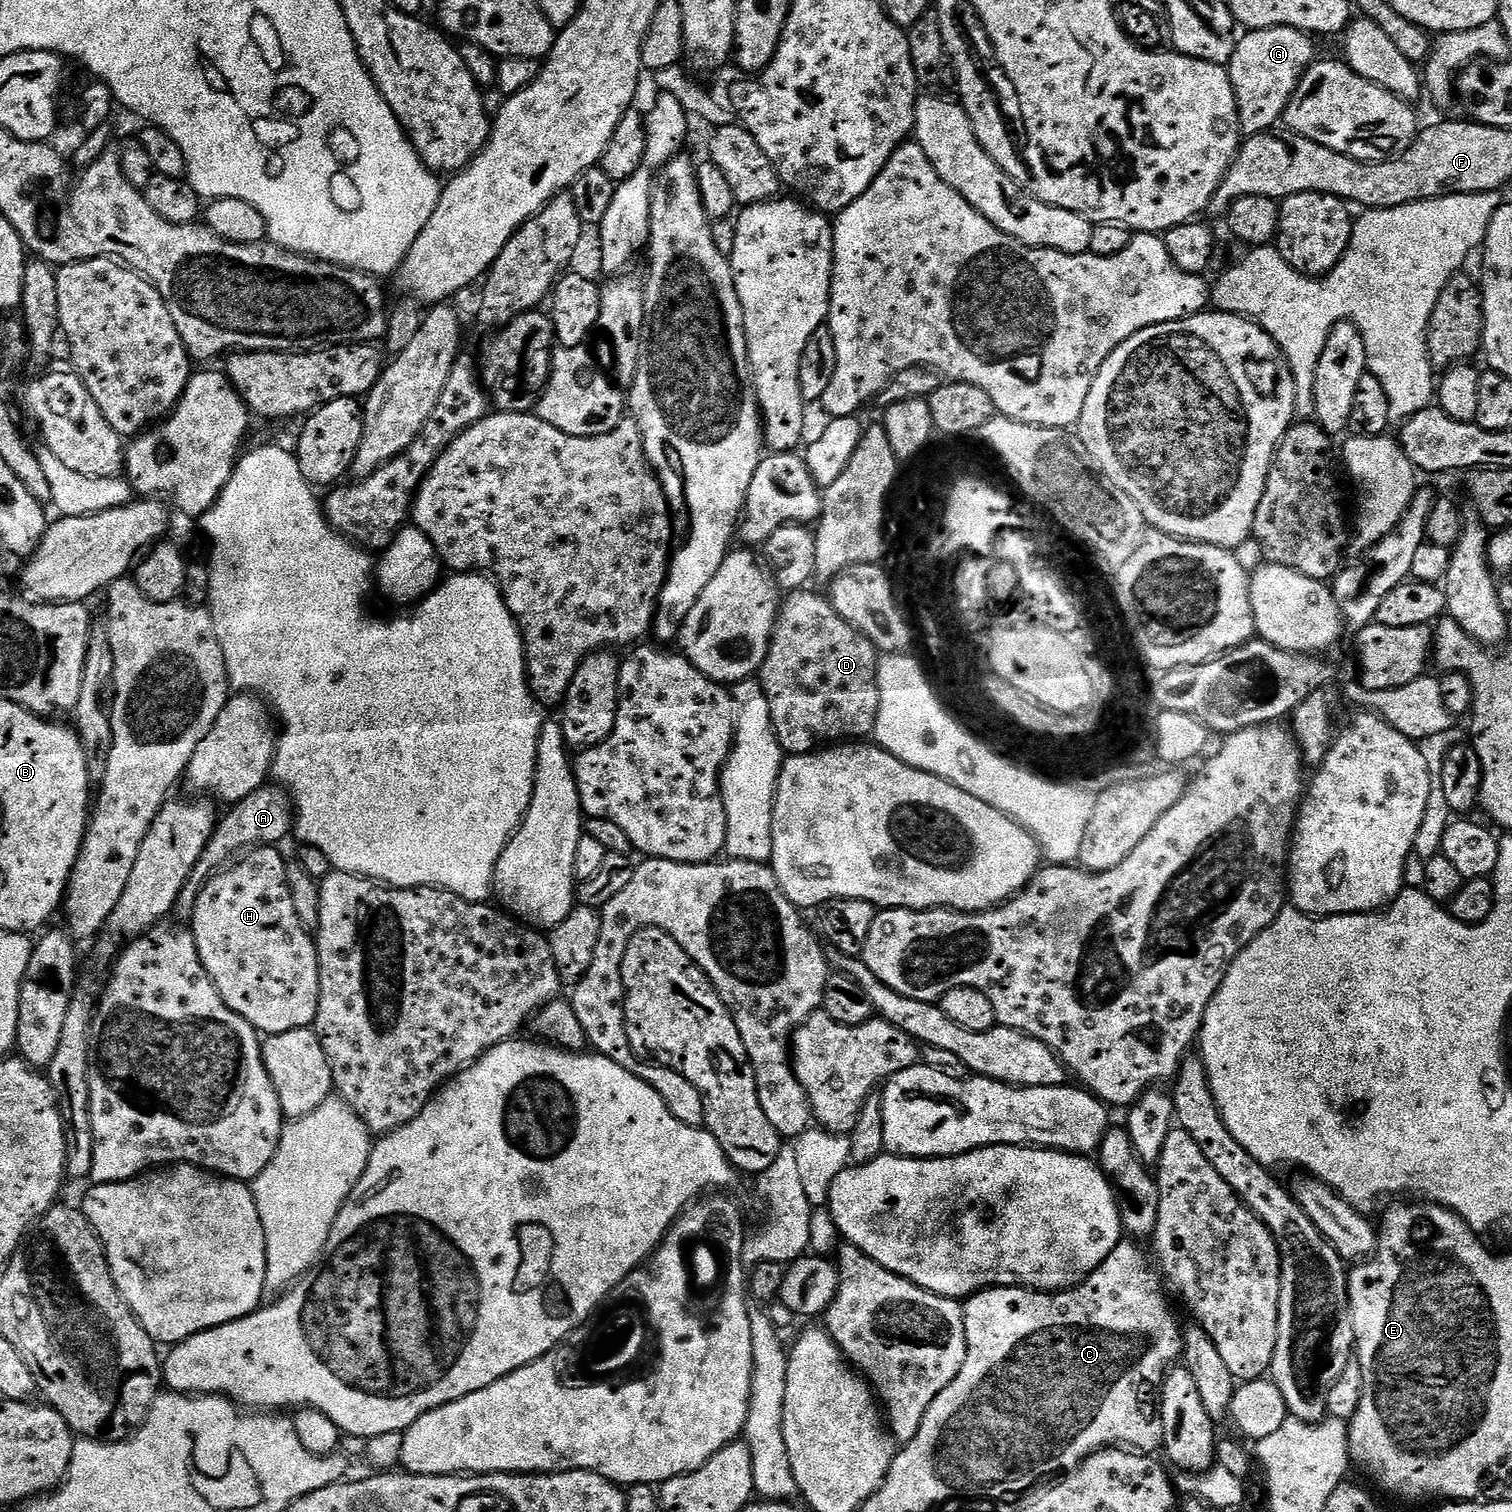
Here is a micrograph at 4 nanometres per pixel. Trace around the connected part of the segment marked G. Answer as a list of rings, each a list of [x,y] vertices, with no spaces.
[[[1286,26],[1248,30],[1237,39],[1236,49],[1226,67],[1238,106],[1240,130],[1245,137],[1257,136],[1281,123],[1298,82],[1317,59],[1315,43],[1317,41],[1309,33]]]

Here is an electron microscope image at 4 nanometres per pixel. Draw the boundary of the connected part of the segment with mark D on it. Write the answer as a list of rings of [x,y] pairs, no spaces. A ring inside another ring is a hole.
[[[792,590],[783,597],[780,605],[780,613],[776,616],[776,625],[772,631],[772,641],[768,647],[766,658],[762,662],[758,679],[762,690],[766,694],[768,703],[768,718],[771,731],[774,733],[774,740],[780,743],[780,748],[788,756],[805,756],[808,752],[814,752],[831,745],[833,742],[860,742],[865,738],[871,737],[876,730],[876,719],[878,718],[878,706],[880,705],[880,691],[876,681],[876,666],[878,663],[878,653],[876,648],[862,633],[857,632],[838,610],[834,610],[831,599],[827,595],[819,596],[816,592],[809,590]]]

